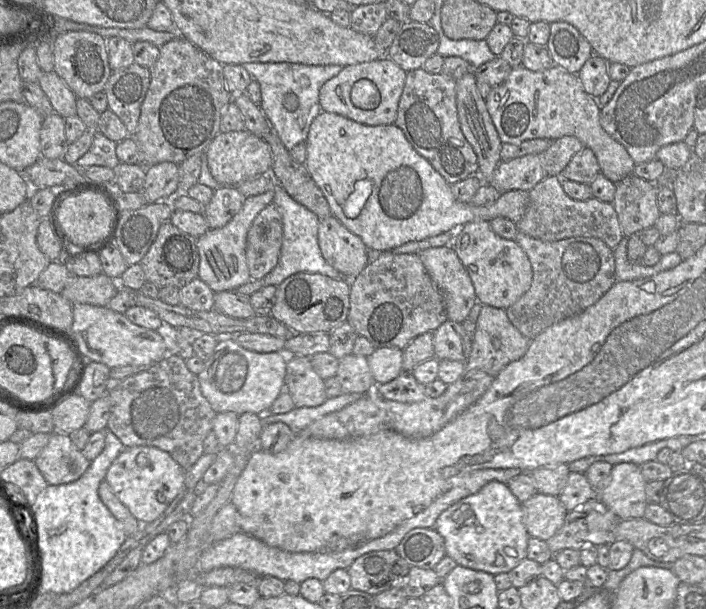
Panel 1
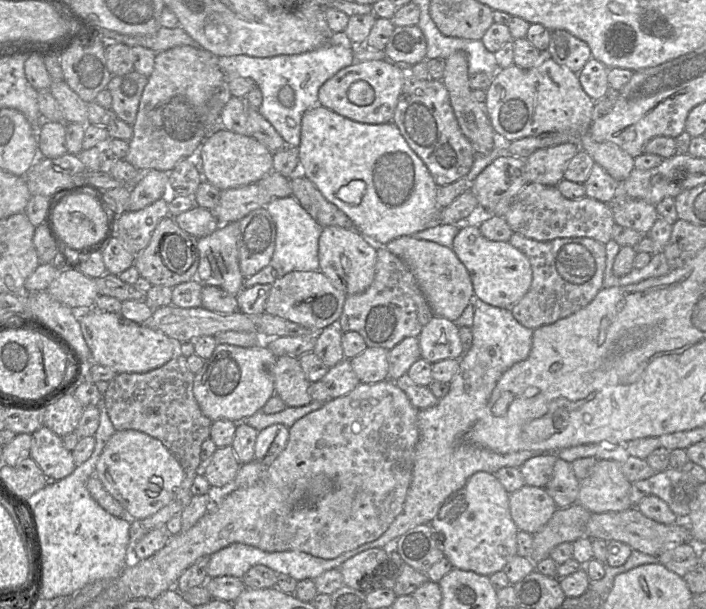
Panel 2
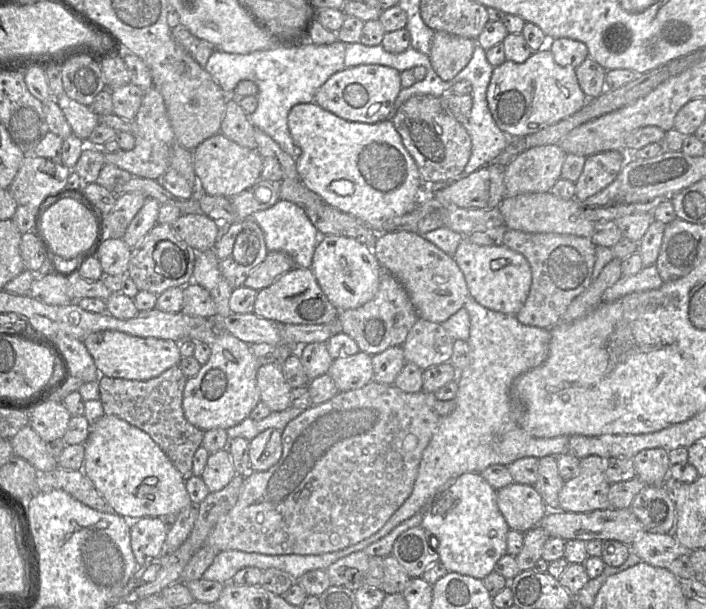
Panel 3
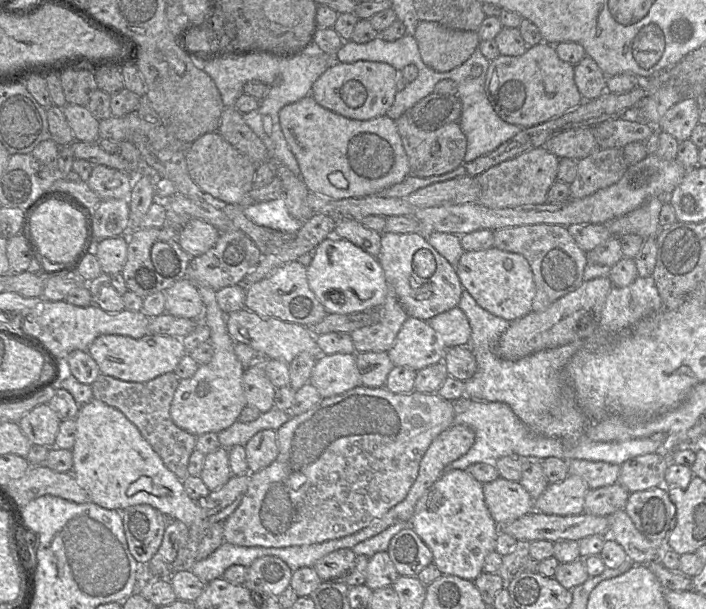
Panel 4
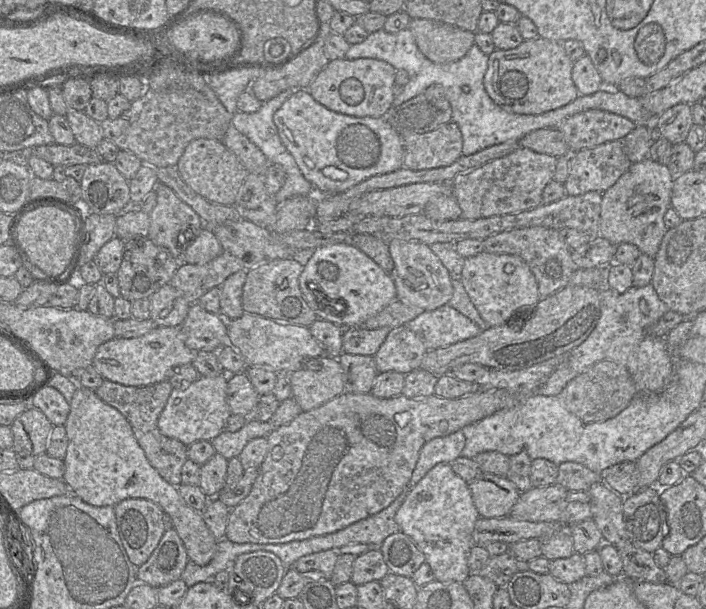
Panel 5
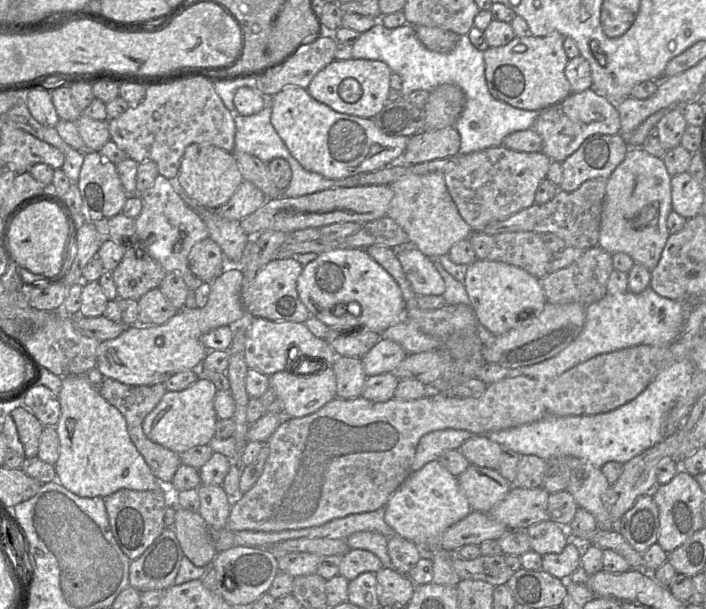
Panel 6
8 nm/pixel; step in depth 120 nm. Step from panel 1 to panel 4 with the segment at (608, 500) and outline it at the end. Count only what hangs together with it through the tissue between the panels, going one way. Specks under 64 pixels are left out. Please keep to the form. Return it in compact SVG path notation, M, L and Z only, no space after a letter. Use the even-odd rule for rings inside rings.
M568 475L563 481L551 483L534 500L534 510L544 514L569 516L584 513L584 501L589 487L578 475Z

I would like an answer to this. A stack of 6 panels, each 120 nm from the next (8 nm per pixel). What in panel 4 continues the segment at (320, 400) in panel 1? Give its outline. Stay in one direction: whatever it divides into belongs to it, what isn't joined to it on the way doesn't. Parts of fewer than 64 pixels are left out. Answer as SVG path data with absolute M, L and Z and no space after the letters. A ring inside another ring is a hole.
M263 366L245 369L242 381L247 406L255 407L261 413L273 408L276 388L267 377Z

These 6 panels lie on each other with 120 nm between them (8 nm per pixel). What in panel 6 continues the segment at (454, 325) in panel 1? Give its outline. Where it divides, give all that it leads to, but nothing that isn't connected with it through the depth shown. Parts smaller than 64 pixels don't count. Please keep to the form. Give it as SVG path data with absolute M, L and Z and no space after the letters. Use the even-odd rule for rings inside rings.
M380 338L379 342L361 358L361 362L368 377L392 372L407 355L398 343Z

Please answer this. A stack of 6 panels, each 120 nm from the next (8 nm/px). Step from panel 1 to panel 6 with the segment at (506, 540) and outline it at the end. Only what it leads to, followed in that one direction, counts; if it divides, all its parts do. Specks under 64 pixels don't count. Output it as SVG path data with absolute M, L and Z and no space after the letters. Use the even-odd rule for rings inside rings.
M434 460L412 472L393 493L385 506L384 519L394 535L415 543L424 554L430 556L433 566L432 583L456 587L461 579L452 567L454 552L446 552L440 548L440 535L471 512L457 477Z

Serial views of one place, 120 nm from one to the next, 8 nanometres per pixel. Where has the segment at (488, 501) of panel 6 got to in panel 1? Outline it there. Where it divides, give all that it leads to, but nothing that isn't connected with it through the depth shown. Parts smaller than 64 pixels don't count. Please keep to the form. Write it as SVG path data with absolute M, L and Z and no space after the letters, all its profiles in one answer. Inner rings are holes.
M536 493L521 503L523 523L530 537L547 541L563 526L568 511L558 496Z

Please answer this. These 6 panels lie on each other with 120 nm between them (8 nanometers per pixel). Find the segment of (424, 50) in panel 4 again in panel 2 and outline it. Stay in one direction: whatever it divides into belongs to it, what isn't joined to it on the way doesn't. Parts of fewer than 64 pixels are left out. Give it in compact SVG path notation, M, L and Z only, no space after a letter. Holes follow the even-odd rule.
M457 51L445 59L445 69L441 80L449 92L450 104L454 110L459 127L465 137L472 144L477 154L485 155L499 143L496 132L485 111L485 103L480 104L475 101L469 86L469 74L466 53Z

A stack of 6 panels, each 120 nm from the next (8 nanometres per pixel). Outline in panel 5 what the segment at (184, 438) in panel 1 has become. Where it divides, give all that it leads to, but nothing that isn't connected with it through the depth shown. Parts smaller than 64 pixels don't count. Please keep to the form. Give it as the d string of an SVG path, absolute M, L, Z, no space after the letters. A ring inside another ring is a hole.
M105 379L95 390L95 393L105 403L116 408L128 420L150 465L165 481L178 487L182 485L182 466L188 459L187 446L177 439L163 435L157 424L172 390L173 387L168 380L148 386L125 386Z

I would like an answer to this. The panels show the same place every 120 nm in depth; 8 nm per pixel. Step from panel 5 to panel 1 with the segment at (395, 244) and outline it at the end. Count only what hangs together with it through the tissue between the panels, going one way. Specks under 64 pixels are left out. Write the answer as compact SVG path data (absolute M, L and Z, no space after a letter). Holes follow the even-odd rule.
M432 247L418 255L443 295L448 319L459 323L468 319L477 303L477 296L471 278L453 247Z

